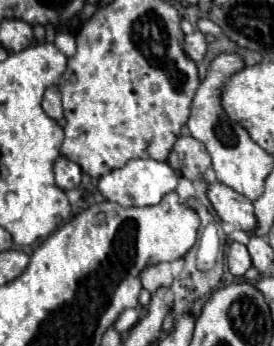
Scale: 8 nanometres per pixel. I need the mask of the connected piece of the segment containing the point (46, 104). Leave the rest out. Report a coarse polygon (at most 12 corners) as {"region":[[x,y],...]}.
{"region":[[50,86],[44,92],[44,112],[60,120],[62,102],[60,90]]}

